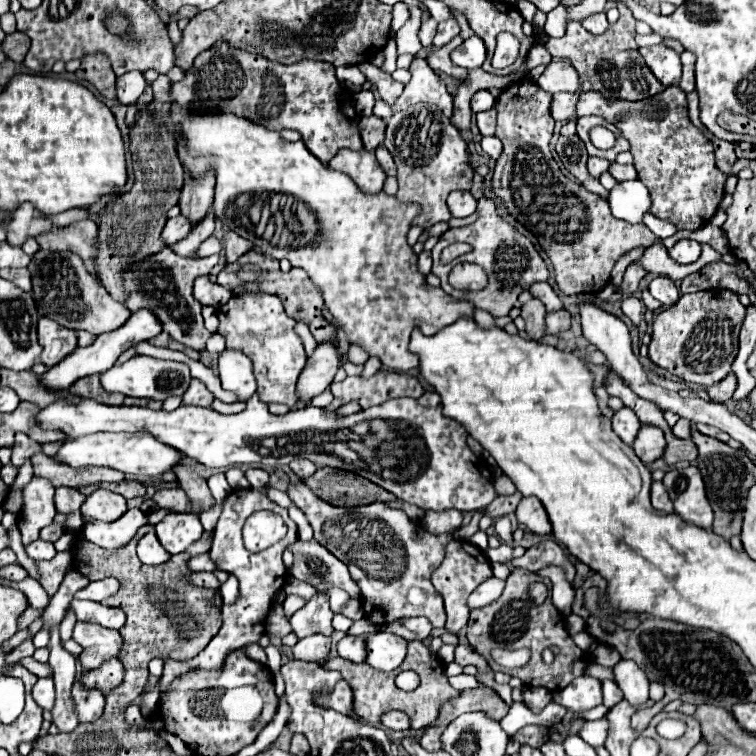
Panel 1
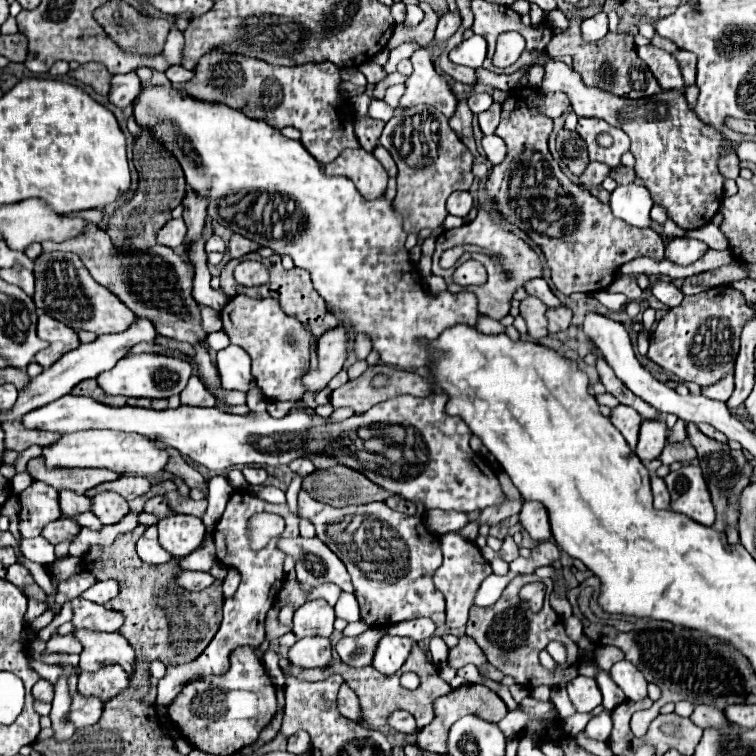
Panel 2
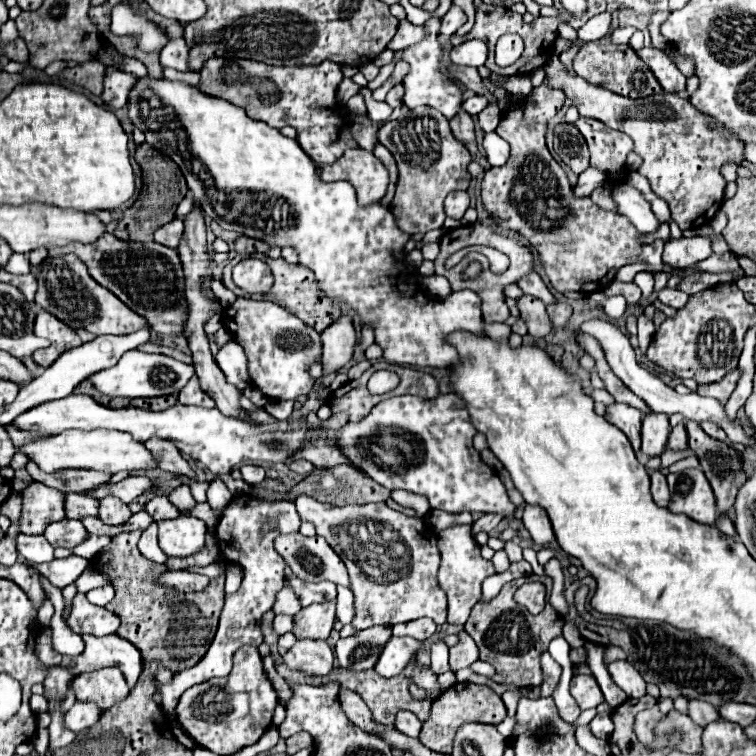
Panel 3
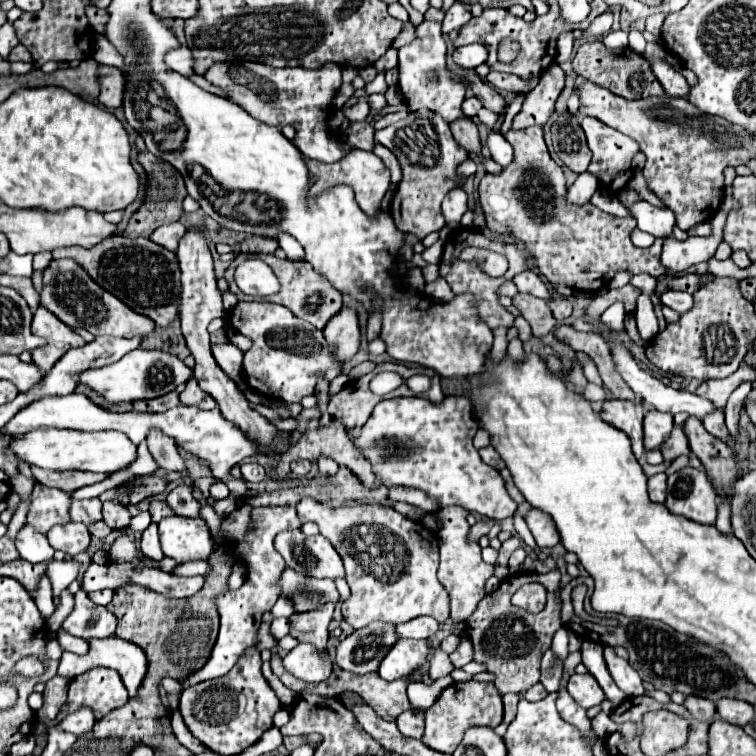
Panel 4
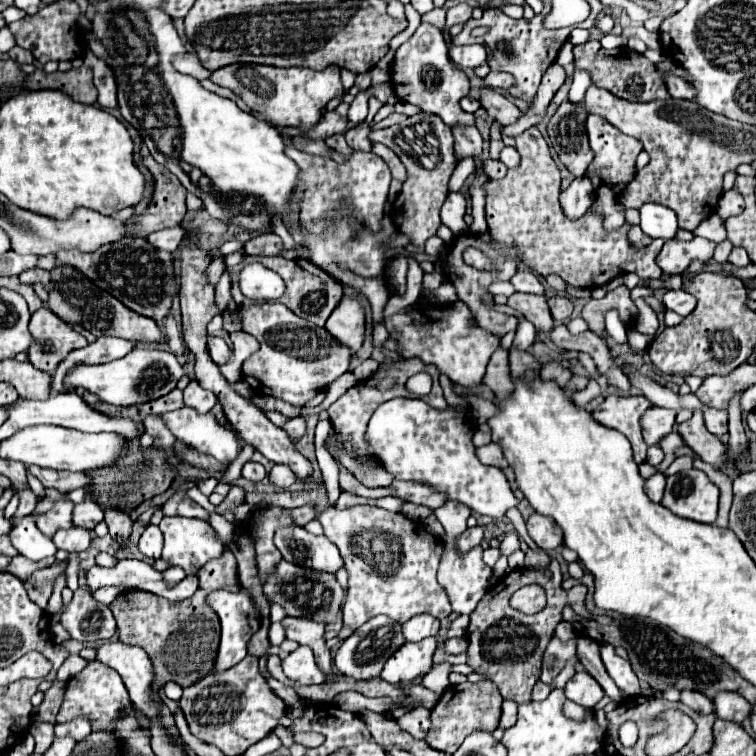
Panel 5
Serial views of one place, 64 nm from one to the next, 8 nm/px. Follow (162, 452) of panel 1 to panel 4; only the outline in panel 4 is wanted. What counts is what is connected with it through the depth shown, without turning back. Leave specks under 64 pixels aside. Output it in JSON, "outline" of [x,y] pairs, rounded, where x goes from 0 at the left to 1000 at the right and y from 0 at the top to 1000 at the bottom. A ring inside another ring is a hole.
{"outline":[[[48,566],[26,579],[13,582],[21,606],[58,622],[111,622],[111,624],[153,624],[180,608],[180,587],[161,571],[106,571],[87,566]]]}

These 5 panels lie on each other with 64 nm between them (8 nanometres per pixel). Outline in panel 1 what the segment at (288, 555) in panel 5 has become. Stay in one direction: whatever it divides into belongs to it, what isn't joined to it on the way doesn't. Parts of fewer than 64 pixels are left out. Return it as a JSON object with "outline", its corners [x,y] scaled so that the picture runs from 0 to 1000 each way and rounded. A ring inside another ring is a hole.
{"outline":[[[392,714],[381,722],[389,733],[386,762],[413,772],[421,783],[437,775],[447,775],[463,786],[463,791],[476,791],[476,780],[471,770],[463,765],[458,746],[452,746],[442,733],[437,733],[426,720],[407,714]]]}

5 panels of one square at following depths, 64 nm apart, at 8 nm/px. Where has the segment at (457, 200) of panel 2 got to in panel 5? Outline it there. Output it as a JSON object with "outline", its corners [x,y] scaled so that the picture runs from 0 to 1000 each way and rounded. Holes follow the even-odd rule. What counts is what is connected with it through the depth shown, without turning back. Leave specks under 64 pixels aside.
{"outline":[[[595,254],[582,280],[585,296],[593,299],[601,310],[614,310],[619,304],[614,283],[616,283],[616,262],[608,254]]]}

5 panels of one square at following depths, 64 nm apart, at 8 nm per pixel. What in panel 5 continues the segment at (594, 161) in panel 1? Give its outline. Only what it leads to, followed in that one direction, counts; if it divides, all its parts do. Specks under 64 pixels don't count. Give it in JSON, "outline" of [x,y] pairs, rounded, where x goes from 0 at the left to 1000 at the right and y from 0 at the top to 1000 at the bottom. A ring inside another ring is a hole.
{"outline":[[[775,233],[762,235],[751,246],[751,251],[741,257],[741,270],[751,288],[767,288],[770,283],[778,280],[783,267],[786,267],[786,246]]]}

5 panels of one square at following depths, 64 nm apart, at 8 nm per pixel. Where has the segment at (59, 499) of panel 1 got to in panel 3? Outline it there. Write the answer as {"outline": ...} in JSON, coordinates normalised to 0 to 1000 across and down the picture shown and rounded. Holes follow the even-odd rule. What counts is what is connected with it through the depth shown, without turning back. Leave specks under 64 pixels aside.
{"outline":[[[90,653],[87,656],[87,683],[108,688],[111,683],[130,683],[130,659]]]}

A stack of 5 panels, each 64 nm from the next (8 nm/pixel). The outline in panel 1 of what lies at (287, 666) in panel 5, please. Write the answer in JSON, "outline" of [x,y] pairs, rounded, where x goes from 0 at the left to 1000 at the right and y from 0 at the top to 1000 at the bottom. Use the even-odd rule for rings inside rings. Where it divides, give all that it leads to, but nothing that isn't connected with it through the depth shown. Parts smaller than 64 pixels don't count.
{"outline":[[[415,839],[415,841],[397,844],[386,854],[386,865],[389,873],[399,873],[399,876],[421,876],[421,878],[431,876],[437,865],[437,841]]]}

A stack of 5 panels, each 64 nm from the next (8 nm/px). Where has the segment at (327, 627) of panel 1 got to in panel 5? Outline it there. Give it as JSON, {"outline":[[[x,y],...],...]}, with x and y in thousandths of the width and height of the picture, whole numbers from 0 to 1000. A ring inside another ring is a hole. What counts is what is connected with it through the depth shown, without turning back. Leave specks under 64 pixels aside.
{"outline":[[[376,817],[373,828],[378,833],[378,844],[389,847],[399,854],[410,854],[418,865],[418,876],[423,881],[423,886],[429,889],[429,902],[442,902],[444,892],[439,886],[439,870],[437,870],[437,860],[431,857],[431,849],[426,847],[429,839],[429,825],[407,820],[407,817]]]}

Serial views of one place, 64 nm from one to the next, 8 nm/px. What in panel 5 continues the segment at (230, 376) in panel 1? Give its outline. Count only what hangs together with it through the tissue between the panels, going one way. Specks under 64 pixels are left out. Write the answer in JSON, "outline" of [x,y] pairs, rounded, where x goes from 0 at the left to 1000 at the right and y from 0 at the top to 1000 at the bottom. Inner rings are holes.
{"outline":[[[275,442],[272,458],[275,458],[278,474],[280,474],[286,481],[296,481],[296,479],[307,471],[307,463],[302,460],[302,455],[299,455],[294,447],[288,447],[288,444],[278,444],[278,442]]]}

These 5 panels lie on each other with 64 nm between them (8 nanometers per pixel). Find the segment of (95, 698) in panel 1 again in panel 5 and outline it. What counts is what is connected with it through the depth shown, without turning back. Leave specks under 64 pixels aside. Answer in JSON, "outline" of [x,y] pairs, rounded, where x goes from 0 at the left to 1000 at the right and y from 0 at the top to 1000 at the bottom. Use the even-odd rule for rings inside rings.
{"outline":[[[101,950],[101,952],[90,955],[90,958],[74,958],[74,960],[71,960],[71,974],[74,974],[74,976],[87,976],[87,974],[93,974],[93,976],[98,976],[101,981],[106,981],[108,976],[114,976],[119,968],[122,968],[119,955],[111,952],[111,950]]]}

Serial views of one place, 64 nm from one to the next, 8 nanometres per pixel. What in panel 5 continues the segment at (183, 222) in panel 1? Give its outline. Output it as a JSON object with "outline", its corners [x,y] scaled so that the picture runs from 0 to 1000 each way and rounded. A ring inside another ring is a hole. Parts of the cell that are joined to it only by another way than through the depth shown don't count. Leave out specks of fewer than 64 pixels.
{"outline":[[[238,299],[230,302],[220,302],[220,304],[209,304],[198,312],[193,312],[193,320],[198,320],[201,325],[206,325],[209,331],[220,331],[220,333],[230,333],[238,323],[238,317],[243,315],[243,304]]]}

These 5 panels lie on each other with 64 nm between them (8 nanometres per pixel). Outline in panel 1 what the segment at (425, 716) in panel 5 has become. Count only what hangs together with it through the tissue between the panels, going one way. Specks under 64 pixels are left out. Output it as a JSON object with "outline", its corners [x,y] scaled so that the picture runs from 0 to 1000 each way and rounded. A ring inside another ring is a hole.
{"outline":[[[511,942],[508,947],[505,947],[505,958],[511,960],[511,963],[519,963],[519,966],[526,966],[526,968],[532,968],[532,966],[542,966],[542,950],[537,947],[537,944],[532,944],[532,942]]]}

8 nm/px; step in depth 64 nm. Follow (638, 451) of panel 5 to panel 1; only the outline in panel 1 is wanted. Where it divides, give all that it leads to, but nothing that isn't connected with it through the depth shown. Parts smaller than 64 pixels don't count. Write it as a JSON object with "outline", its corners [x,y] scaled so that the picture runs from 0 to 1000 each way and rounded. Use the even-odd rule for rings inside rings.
{"outline":[[[823,540],[823,542],[815,542],[812,550],[810,550],[810,566],[812,571],[828,585],[828,587],[839,587],[839,579],[847,569],[849,558],[844,556],[844,550],[839,548],[839,542],[833,540]]]}

